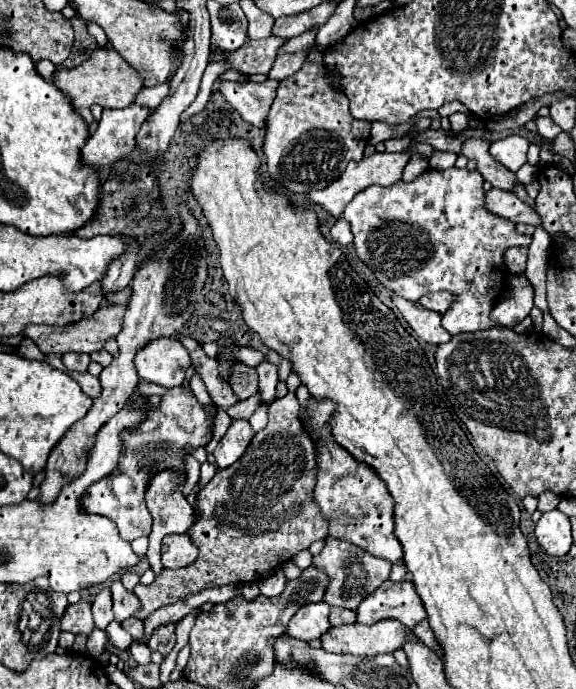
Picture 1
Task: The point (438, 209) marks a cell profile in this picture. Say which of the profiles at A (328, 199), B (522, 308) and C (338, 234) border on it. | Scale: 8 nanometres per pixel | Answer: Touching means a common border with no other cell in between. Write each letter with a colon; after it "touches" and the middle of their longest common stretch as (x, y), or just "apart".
A: touches (367, 188)
B: touches (491, 312)
C: touches (350, 228)

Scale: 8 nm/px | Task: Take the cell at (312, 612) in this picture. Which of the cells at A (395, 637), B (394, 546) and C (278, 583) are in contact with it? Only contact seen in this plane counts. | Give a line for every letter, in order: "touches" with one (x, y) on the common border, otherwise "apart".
A: touches (324, 632)
B: apart
C: apart

